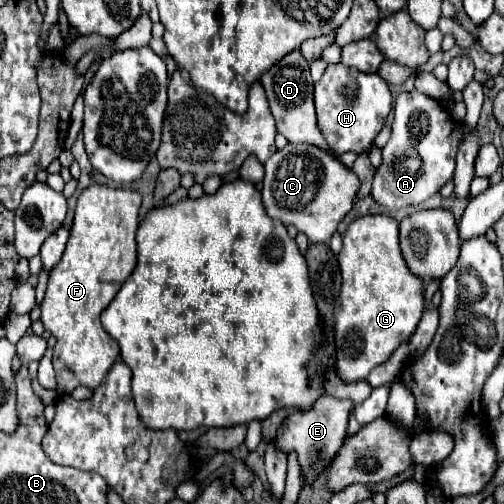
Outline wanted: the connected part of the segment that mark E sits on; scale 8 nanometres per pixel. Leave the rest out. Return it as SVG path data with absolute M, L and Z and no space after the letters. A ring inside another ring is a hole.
M326 394L320 396L310 410L296 410L294 408L288 412L286 420L282 422L282 426L276 434L276 444L286 454L292 450L298 452L302 476L306 480L312 480L314 476L324 476L324 468L328 468L328 464L336 456L338 448L342 446L350 412L352 412L350 400L338 400L338 398L332 398Z

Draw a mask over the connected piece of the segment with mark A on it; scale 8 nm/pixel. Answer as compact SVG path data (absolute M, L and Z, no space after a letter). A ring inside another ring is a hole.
M418 90L402 92L394 104L392 136L382 148L382 164L376 168L372 182L372 198L388 210L416 206L434 196L446 182L452 180L454 160L460 142L474 132L468 124L456 124L450 112L434 98ZM416 156L420 162L392 162L398 158Z

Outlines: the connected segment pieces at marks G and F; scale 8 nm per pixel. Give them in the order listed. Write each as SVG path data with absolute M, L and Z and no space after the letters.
M374 214L374 216L364 216L364 218L358 218L354 220L348 230L344 232L344 246L338 254L338 266L340 266L340 272L342 272L342 290L340 290L340 296L336 300L336 310L334 310L334 340L336 340L336 376L338 380L342 380L344 384L352 384L352 382L358 382L358 380L364 380L370 370L382 362L388 360L388 356L406 340L414 334L418 322L420 322L420 316L424 312L424 302L422 302L422 292L424 292L424 286L422 286L422 280L416 278L404 258L402 258L402 252L400 252L400 246L398 246L398 222L390 216L382 216L382 214Z
M100 184L88 186L78 196L66 250L50 272L46 298L42 300L42 324L56 338L54 370L60 394L68 394L76 386L96 390L118 360L118 342L102 328L100 312L112 302L136 266L134 236L140 202L136 190L114 190Z

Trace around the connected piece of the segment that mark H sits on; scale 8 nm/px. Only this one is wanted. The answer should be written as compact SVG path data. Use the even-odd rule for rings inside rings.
M334 64L324 70L314 90L314 102L318 114L318 128L336 156L348 150L358 154L368 150L392 110L392 94L382 76L358 72L342 64Z

